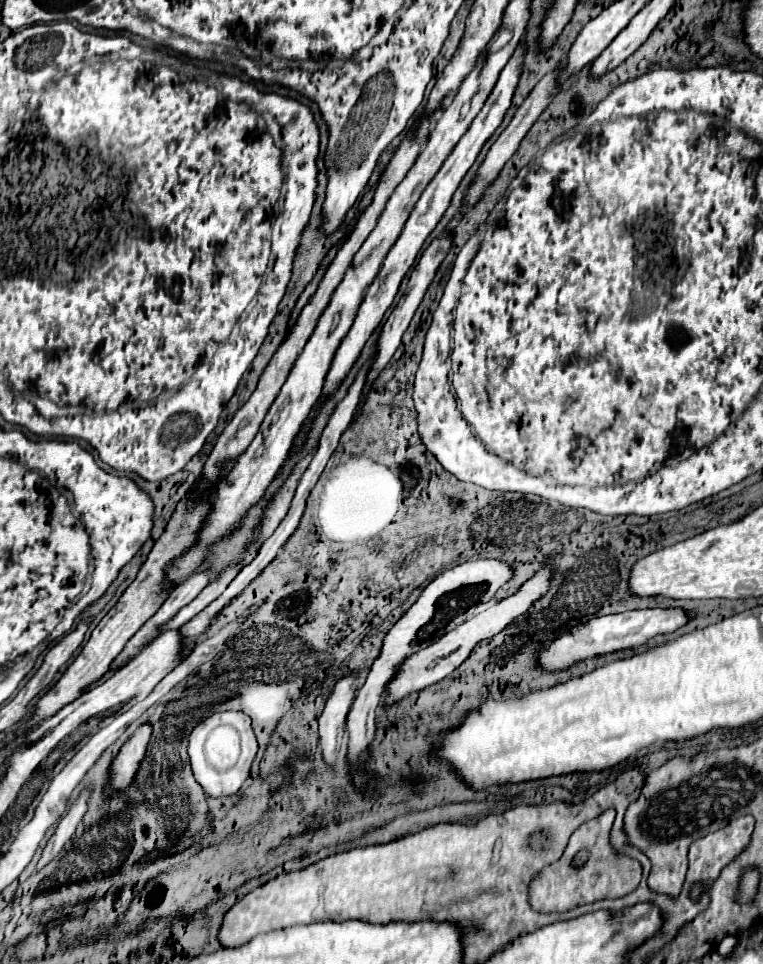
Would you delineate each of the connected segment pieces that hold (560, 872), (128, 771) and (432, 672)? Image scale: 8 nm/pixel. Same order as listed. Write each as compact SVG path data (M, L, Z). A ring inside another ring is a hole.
M606 810L600 816L596 816L594 820L582 824L570 838L568 848L564 852L564 856L556 862L550 864L548 868L544 868L540 872L540 876L532 882L530 886L530 904L534 910L538 912L566 912L572 910L580 904L592 904L596 900L604 900L604 898L622 898L624 894L630 894L636 884L640 884L638 872L634 876L634 872L628 872L628 862L632 862L626 856L616 856L614 848L608 842L608 834L614 822L614 810ZM580 850L588 852L588 860L580 866L574 868L572 860L574 854L578 854Z
M142 724L134 732L134 736L122 746L120 754L114 758L114 764L110 768L110 782L106 786L108 794L112 794L118 788L126 788L134 780L134 772L138 772L140 768L148 740L150 740L150 726Z
M542 566L530 580L526 580L526 582L518 588L516 594L504 598L502 602L492 604L492 606L486 608L484 612L476 614L474 618L466 620L466 622L460 624L458 628L454 628L454 630L450 630L448 634L444 634L436 644L432 644L432 646L428 646L428 648L416 652L414 656L410 656L410 658L400 666L398 676L388 684L388 690L386 690L388 698L386 698L384 706L392 706L392 704L396 704L400 698L404 698L406 694L416 692L416 690L422 690L422 688L428 688L430 684L436 684L436 682L440 682L442 678L446 678L452 670L456 670L456 668L470 656L472 648L474 648L480 640L486 640L486 638L492 638L492 636L500 634L504 628L508 628L510 624L514 624L522 614L526 614L528 608L530 608L530 604L532 604L534 600L540 600L540 598L548 592L552 576L554 576L554 568L552 568L552 566Z

